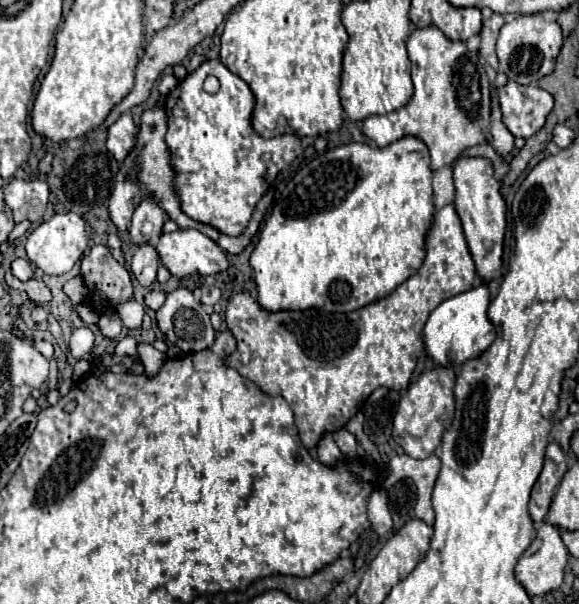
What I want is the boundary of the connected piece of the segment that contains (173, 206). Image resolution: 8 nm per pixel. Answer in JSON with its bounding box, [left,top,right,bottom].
[108,108,220,240]

